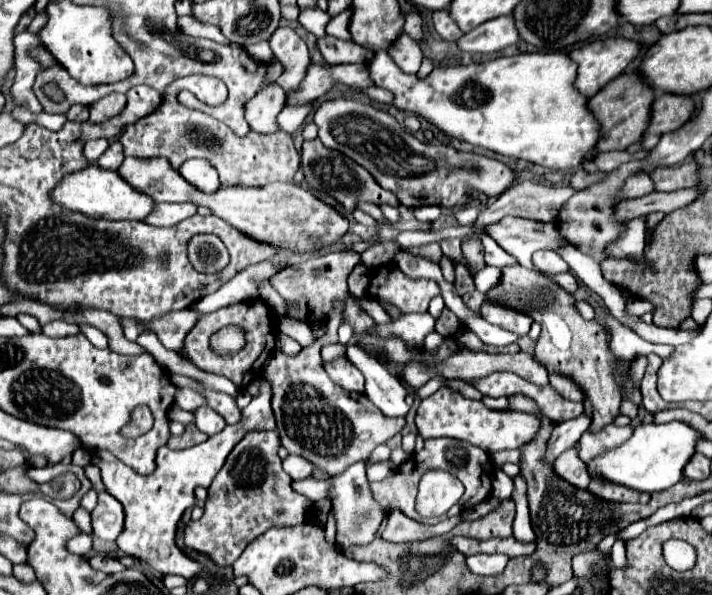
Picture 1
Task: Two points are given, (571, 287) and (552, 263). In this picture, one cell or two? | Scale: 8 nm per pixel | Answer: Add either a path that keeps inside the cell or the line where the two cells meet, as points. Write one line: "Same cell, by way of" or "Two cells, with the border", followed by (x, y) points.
Two cells, with the border (546, 274), (556, 276), (558, 274), (571, 272)

